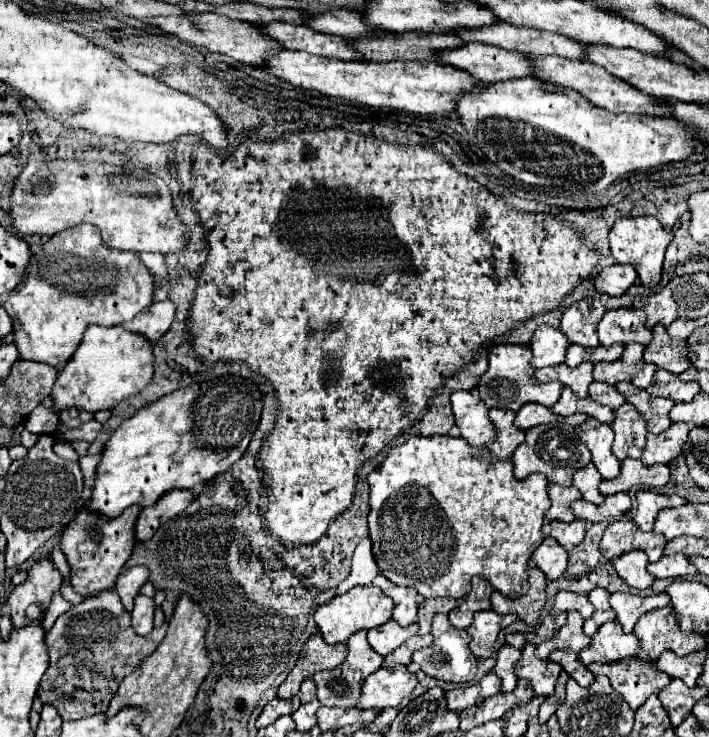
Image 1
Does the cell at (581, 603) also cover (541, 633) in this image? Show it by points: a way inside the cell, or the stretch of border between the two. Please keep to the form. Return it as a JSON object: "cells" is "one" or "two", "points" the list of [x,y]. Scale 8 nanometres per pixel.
{"cells":"two","points":[[550,614],[556,616],[561,612],[567,612]]}

